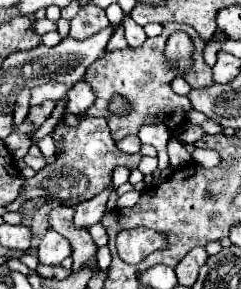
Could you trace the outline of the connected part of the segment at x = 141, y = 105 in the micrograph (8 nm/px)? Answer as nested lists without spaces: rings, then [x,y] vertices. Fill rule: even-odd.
[[[164,23],[164,33],[154,37],[154,39],[146,39],[142,47],[138,49],[122,49],[122,51],[112,51],[112,53],[106,53],[104,57],[100,57],[96,63],[92,63],[88,67],[88,73],[84,77],[84,81],[92,87],[94,95],[96,95],[96,101],[94,105],[86,111],[86,115],[92,115],[92,117],[104,117],[108,121],[108,127],[112,131],[112,137],[114,141],[120,141],[124,139],[126,135],[136,135],[138,129],[142,125],[154,125],[154,123],[166,123],[168,127],[178,127],[186,121],[186,113],[190,111],[190,101],[188,97],[182,97],[182,95],[176,95],[172,93],[170,89],[170,81],[174,77],[178,77],[179,70],[168,67],[168,63],[164,61],[164,47],[166,47],[166,41],[168,37],[174,33],[174,31],[184,31],[192,37],[195,48],[193,51],[193,58],[195,62],[194,70],[185,74],[185,79],[188,82],[198,82],[198,84],[205,84],[210,86],[214,84],[212,68],[209,67],[204,58],[202,51],[206,46],[206,41],[199,37],[196,31],[183,23]],[[112,95],[120,95],[124,97],[128,103],[130,103],[130,113],[126,115],[112,115],[108,111],[108,105],[110,105],[110,97]]]

